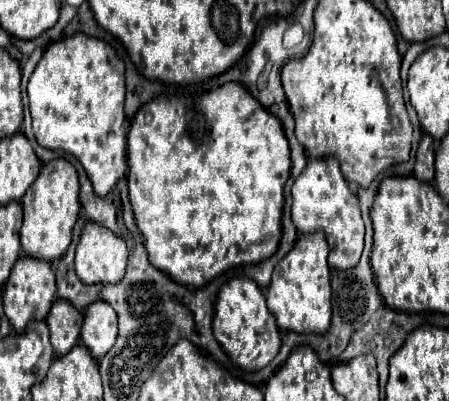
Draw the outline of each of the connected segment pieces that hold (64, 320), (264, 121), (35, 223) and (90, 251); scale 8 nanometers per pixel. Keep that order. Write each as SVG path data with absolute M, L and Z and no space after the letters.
M57 298L45 322L51 330L51 344L53 344L55 356L63 356L79 342L83 312L77 310L69 300Z
M229 82L219 86L213 92L205 92L199 98L153 98L147 102L133 118L127 138L127 164L129 164L129 200L133 206L133 214L137 220L137 226L145 238L145 248L149 252L149 262L155 268L161 268L161 272L169 274L177 284L183 284L187 288L201 288L221 272L225 272L231 266L241 264L259 264L275 254L279 240L281 240L281 210L283 210L283 186L291 172L291 156L289 156L289 142L283 132L283 124L273 116L269 110L261 108L249 92L237 84Z
M49 162L41 168L41 174L33 182L33 188L21 200L23 206L23 228L21 228L21 246L23 252L31 258L41 260L57 260L65 256L71 240L73 240L73 226L79 218L79 180L75 168L65 162Z
M87 222L75 254L75 270L85 284L117 284L125 276L129 250L125 242L101 228Z

